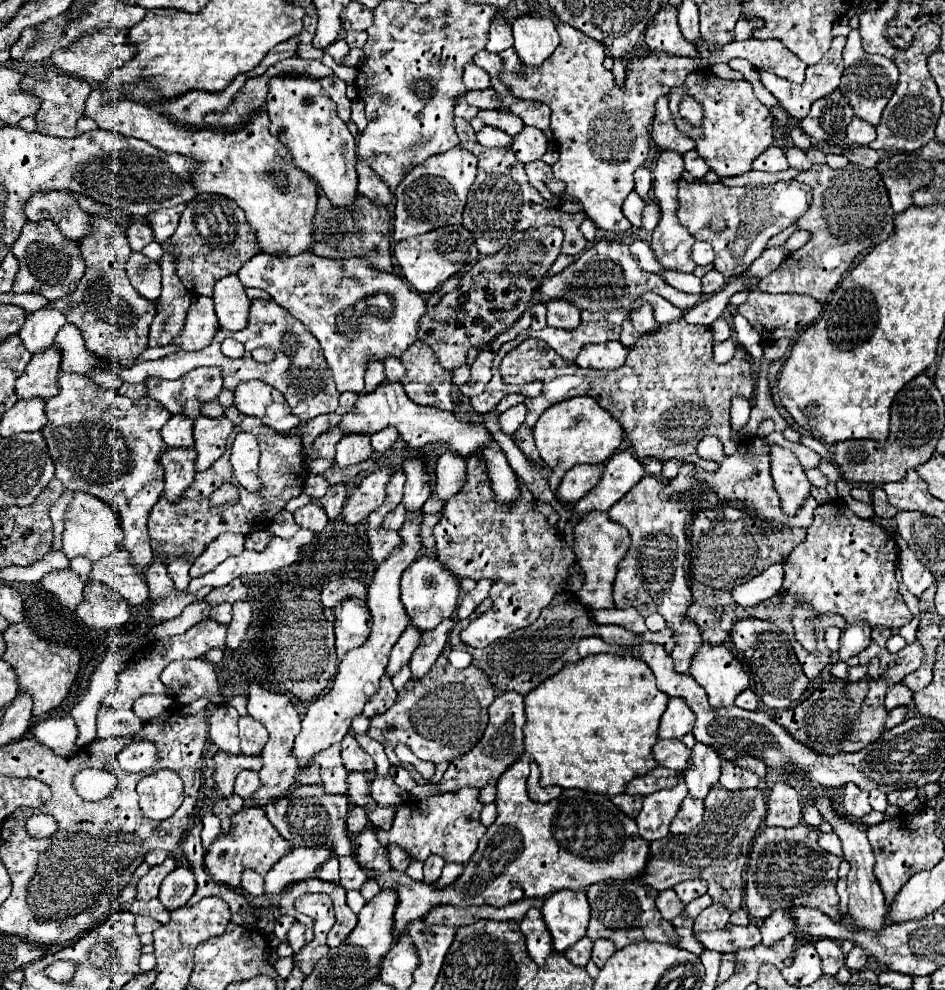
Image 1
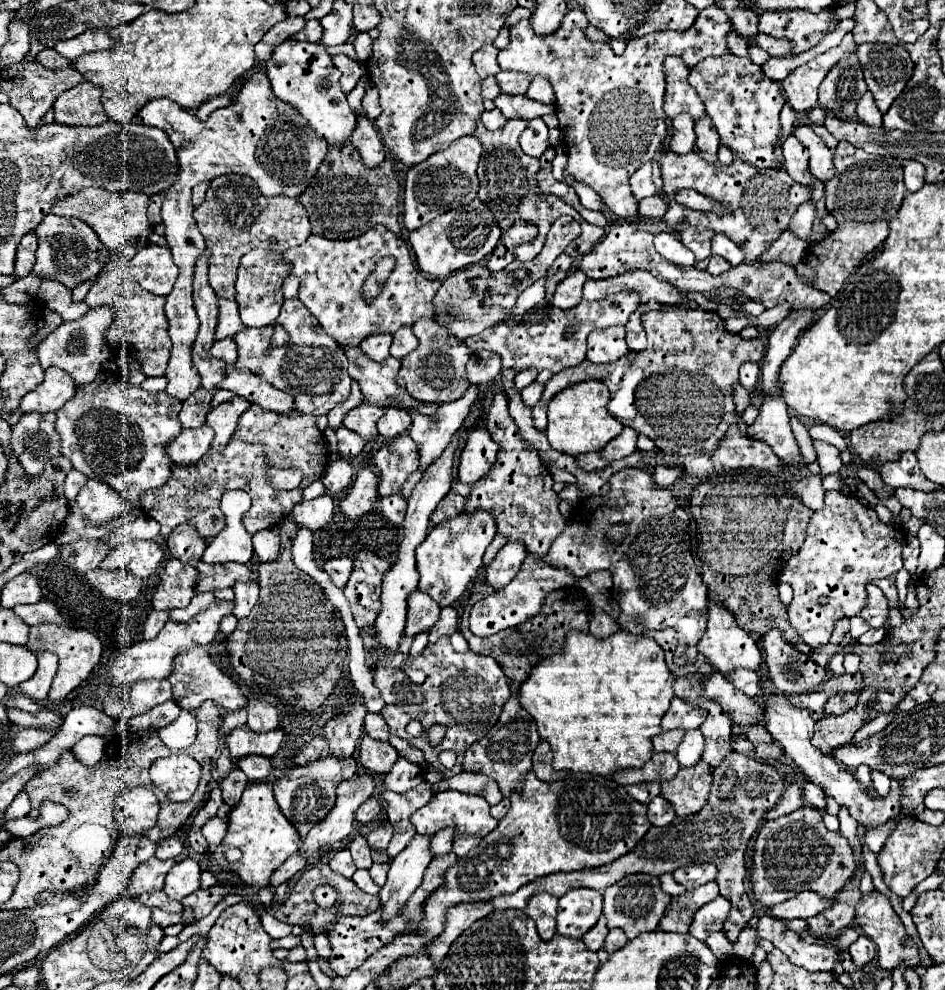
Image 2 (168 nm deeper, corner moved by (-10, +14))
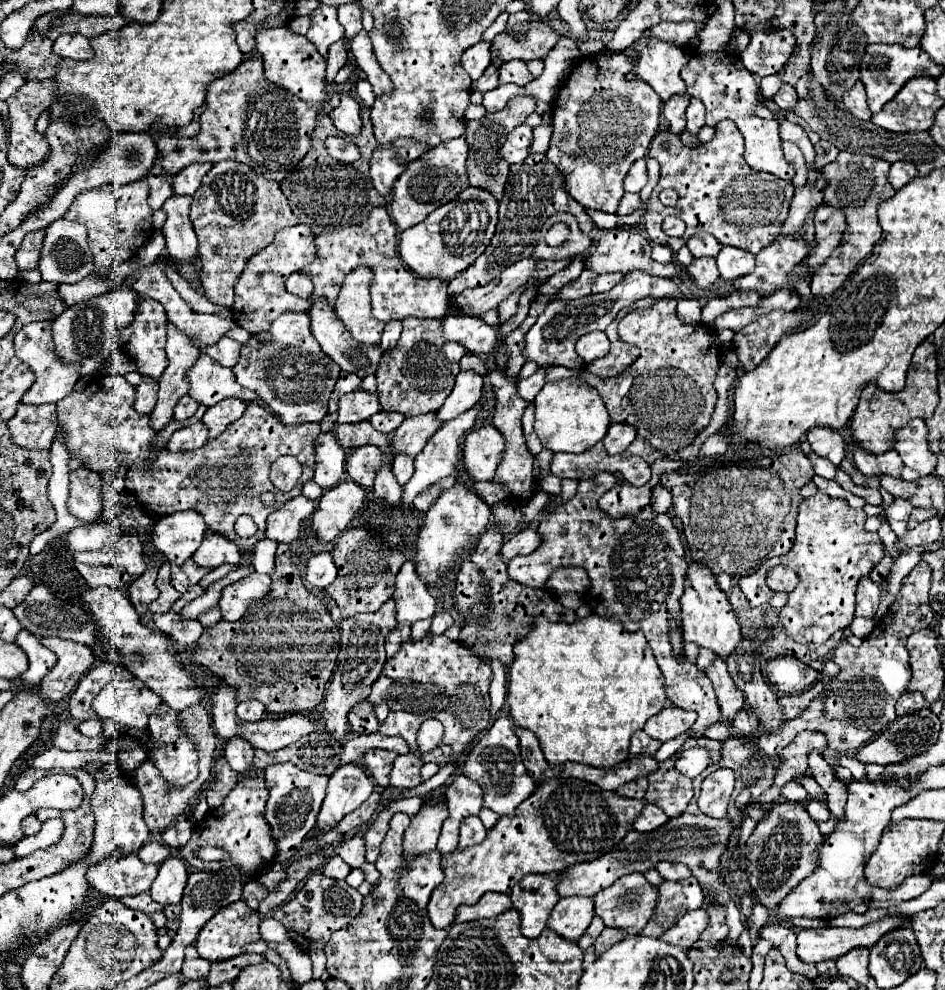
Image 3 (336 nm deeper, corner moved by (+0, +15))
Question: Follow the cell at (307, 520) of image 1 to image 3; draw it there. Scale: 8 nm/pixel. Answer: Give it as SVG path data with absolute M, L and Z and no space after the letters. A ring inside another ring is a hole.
M296 497L286 501L280 509L276 509L274 513L270 513L268 517L268 529L266 529L266 537L272 537L274 541L294 541L300 537L304 523L312 517L314 513L314 501L306 499L306 497Z

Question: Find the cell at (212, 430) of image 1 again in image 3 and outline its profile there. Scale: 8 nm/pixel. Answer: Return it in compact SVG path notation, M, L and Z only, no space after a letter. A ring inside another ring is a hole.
M234 397L218 401L216 405L208 407L202 417L202 423L206 423L210 431L210 439L216 439L230 423L234 423L244 413L244 409L246 409L246 403Z

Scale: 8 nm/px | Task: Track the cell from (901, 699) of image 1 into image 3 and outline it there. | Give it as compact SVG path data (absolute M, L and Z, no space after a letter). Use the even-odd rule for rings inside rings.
M906 691L904 695L900 695L898 703L896 703L896 713L898 715L906 715L906 713L912 713L912 711L918 711L922 707L928 707L928 703L924 701L924 697L918 693L918 691Z

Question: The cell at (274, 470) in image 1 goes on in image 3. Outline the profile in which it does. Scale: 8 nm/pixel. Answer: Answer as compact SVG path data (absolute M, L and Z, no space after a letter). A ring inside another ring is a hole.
M250 403L250 405L248 405L248 407L246 407L246 411L244 411L244 415L242 415L242 417L240 417L240 419L236 419L236 421L234 421L234 425L230 425L230 427L228 427L228 429L226 429L226 431L224 431L224 433L222 433L222 435L220 435L220 437L216 437L216 439L214 439L214 441L208 441L208 443L206 443L206 445L204 445L204 447L200 447L200 449L194 449L194 451L186 451L186 453L168 453L168 451L162 451L162 453L160 453L160 455L158 455L158 461L154 461L154 469L150 469L150 473L138 473L138 469L128 469L128 473L126 473L126 491L128 491L128 493L130 493L130 495L134 495L134 497L136 497L136 501L138 501L138 505L140 505L140 507L142 507L142 509L146 509L146 513L148 513L148 515L150 515L150 517L152 517L152 519L162 519L162 517L166 517L166 515L170 515L170 513L176 513L176 511L186 511L186 509L192 509L192 511L198 511L198 513L200 513L200 515L202 515L202 517L204 517L204 519L206 519L206 525L208 525L208 529L210 529L210 531L212 531L212 533L222 533L222 535L226 535L226 537L228 537L228 539L232 539L232 541L234 541L234 543L236 543L236 545L238 545L238 547L242 547L242 549L248 549L248 547L252 547L252 545L254 545L254 541L258 541L258 539L262 539L262 535L264 535L264 531L266 531L266 517L268 517L268 515L270 515L270 513L272 513L272 511L274 511L274 505L276 505L276 507L282 507L282 505L284 505L284 503L286 503L286 501L288 501L288 499L294 499L294 497L298 497L298 495L300 495L300 491L302 491L302 485L304 485L304 481L308 481L308 479L312 479L312 473L314 473L314 439L316 439L316 437L318 437L318 435L320 435L320 425L318 425L318 423L300 423L300 425L284 425L284 423L282 423L282 421L278 421L278 417L274 417L274 413L270 413L270 411L268 411L268 409L266 409L266 407L260 407L260 405L256 405L256 403ZM282 455L294 455L294 457L296 457L296 459L298 459L298 461L300 461L300 463L302 463L302 469L304 469L304 473L302 473L302 477L300 477L300 479L298 479L298 483L296 483L296 487L294 487L294 489L292 489L292 491L288 491L288 493L284 493L284 491L278 491L278 489L276 489L276 487L274 487L274 485L272 485L272 481L270 481L270 465L272 465L272 461L276 461L276 459L278 459L278 457L282 457ZM264 491L272 491L272 493L274 493L274 495L276 495L276 503L274 503L274 505L272 505L272 507L264 507L264 505L260 505L260 499L258 499L258 497L260 497L260 493L264 493ZM242 513L248 513L248 515L252 515L252 519L254 519L254 521L256 521L256 525L258 525L258 533L254 533L254 535L252 535L252 537L248 537L248 539L242 539L242 537L238 537L238 533L236 533L236 531L234 531L234 521L236 521L236 519L238 519L238 515L242 515Z

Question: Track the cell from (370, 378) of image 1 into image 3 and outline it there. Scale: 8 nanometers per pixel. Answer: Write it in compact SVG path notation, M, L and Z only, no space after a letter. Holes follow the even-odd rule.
M370 267L354 269L336 299L336 315L346 325L350 335L364 345L378 345L384 323L376 321L370 313L370 283L374 273Z

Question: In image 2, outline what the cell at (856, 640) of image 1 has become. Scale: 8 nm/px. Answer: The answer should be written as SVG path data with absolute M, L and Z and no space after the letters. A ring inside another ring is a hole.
M869 583L866 586L868 604L860 612L860 616L872 626L872 628L882 628L884 620L888 618L888 600L878 586Z

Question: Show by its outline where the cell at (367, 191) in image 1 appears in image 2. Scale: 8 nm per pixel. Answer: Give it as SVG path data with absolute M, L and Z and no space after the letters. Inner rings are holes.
M356 114L356 130L352 132L350 142L360 150L366 166L374 168L384 160L384 146L380 142L380 136L374 124L368 118L364 118L364 114Z

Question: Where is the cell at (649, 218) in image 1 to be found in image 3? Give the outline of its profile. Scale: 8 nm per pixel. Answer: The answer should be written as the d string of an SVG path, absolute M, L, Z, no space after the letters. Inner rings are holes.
M624 193L624 197L622 197L622 201L620 201L620 207L618 207L618 215L630 215L630 213L634 213L636 209L640 209L640 205L642 205L642 199L640 199L640 195L636 195L636 193Z

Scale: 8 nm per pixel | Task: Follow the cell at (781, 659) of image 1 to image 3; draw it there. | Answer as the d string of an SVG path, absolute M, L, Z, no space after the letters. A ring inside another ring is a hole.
M776 657L766 661L766 679L774 691L800 693L818 681L818 671L796 657Z

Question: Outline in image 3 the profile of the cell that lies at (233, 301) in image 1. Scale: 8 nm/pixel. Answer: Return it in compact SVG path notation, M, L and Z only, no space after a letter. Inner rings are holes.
M294 225L278 233L278 245L270 243L268 247L264 247L260 253L252 255L246 261L242 275L238 277L234 285L236 297L234 297L232 315L240 327L244 327L250 333L260 333L260 331L266 331L270 323L286 311L310 309L310 303L306 299L288 297L284 283L286 283L286 275L290 277L292 273L296 273L298 269L302 269L306 263L310 263L316 257L316 249L312 241L314 241L314 233L310 231L308 225Z

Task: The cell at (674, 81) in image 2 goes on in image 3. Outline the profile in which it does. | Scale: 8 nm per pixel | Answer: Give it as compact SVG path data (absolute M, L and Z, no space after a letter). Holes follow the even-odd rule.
M656 37L636 41L630 53L638 53L634 73L650 83L662 101L668 101L672 95L686 93L686 83L680 79L680 69L688 63L690 53L678 49L676 45L662 43Z

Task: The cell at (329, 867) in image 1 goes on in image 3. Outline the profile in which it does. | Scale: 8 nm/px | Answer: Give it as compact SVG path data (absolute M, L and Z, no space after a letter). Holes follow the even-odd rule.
M334 855L334 857L328 859L328 863L324 865L322 873L324 873L326 877L332 877L332 879L344 879L344 877L350 873L350 865L346 865L346 863L342 861L342 857Z

